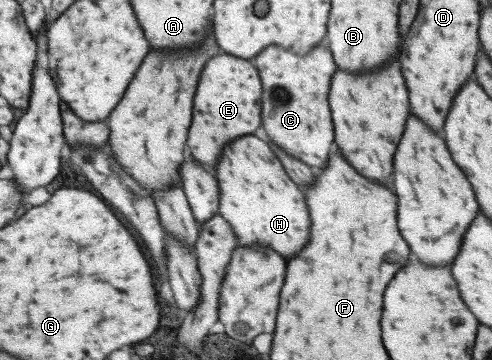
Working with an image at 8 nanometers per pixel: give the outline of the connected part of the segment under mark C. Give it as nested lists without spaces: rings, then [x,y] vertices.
[[[324,41],[303,55],[269,45],[259,51],[253,61],[261,81],[261,127],[269,141],[301,163],[323,169],[333,143],[327,95],[329,81],[335,73],[335,63]]]

